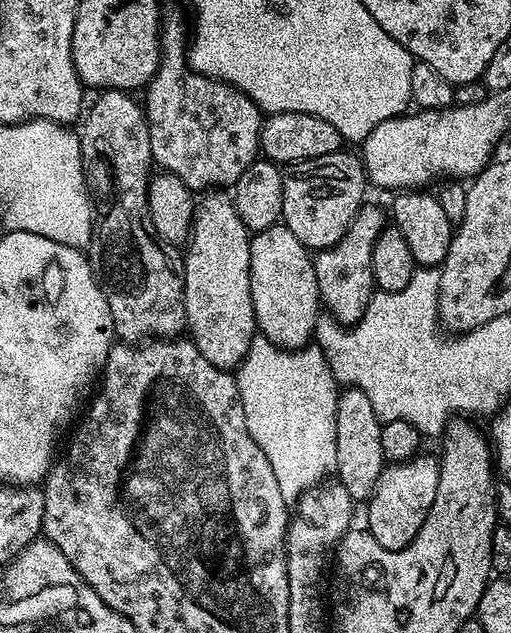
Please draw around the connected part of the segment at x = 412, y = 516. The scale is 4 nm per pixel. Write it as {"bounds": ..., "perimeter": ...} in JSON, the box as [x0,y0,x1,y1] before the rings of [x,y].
{"bounds":[365,455,440,551],"perimeter":[[[419,455],[407,461],[396,461],[387,464],[382,470],[380,479],[376,483],[376,491],[370,496],[366,509],[365,528],[388,551],[400,551],[412,543],[412,539],[420,531],[424,519],[428,515],[428,507],[432,507],[432,499],[436,499],[436,487],[440,483],[440,471],[438,470],[438,457],[425,457]]]}

